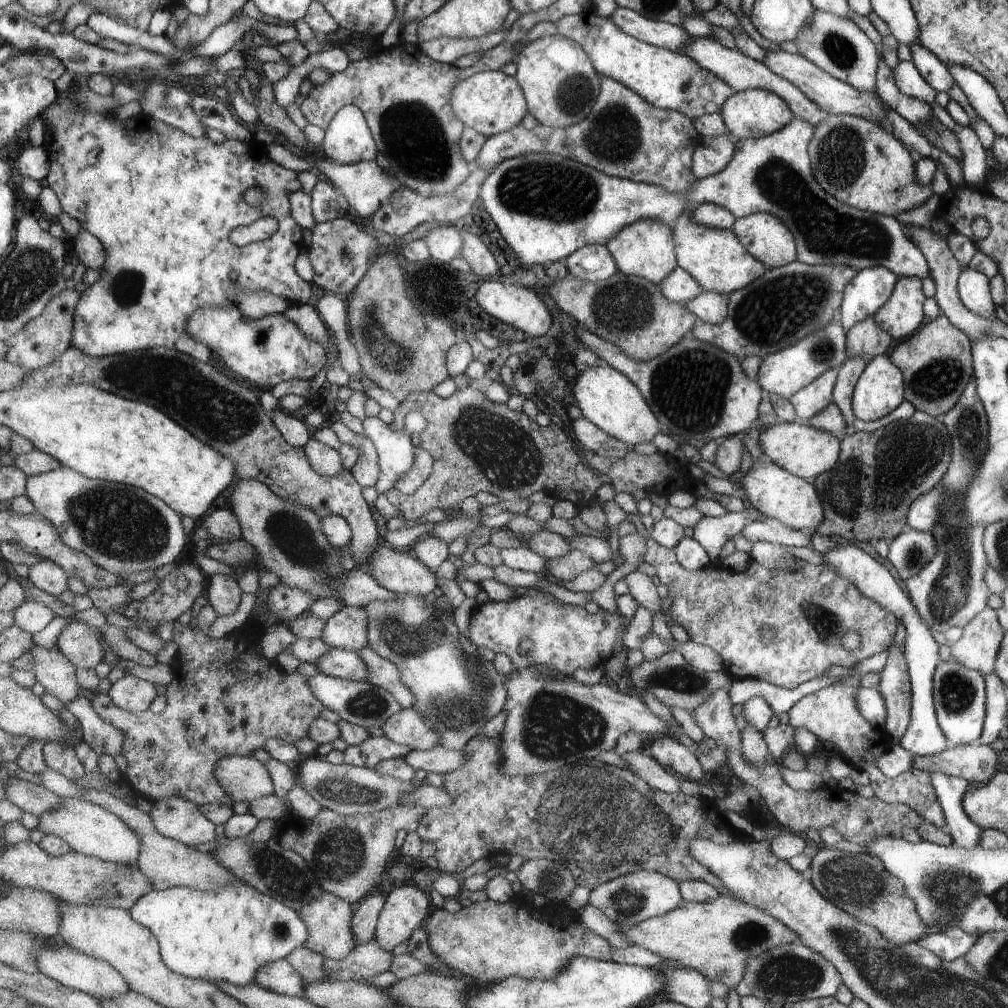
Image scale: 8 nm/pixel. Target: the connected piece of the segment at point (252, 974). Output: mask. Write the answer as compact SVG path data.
M245 882L229 885L228 887L217 889L216 891L198 891L191 890L187 887L171 887L160 891L154 888L145 896L142 896L142 898L134 904L134 907L130 911L132 912L132 915L136 921L139 921L142 925L150 928L155 933L155 936L159 939L163 960L167 963L167 966L169 966L171 970L188 977L203 979L211 982L229 981L231 984L236 985L248 985L255 983L259 968L273 962L275 959L285 958L297 947L302 947L305 945L310 937L310 930L298 911L289 908L282 902L279 902L275 897L263 894L263 892L261 892L259 889L256 889L254 886L251 886L249 883Z

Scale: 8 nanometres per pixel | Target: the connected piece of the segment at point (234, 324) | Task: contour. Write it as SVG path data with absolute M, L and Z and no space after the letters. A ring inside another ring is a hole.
M233 304L229 309L221 307L198 308L186 323L188 331L203 344L216 352L224 363L236 374L247 378L261 386L277 386L291 379L313 380L327 366L327 350L308 336L292 320L283 313L272 314L258 320L249 320L241 314L241 310Z

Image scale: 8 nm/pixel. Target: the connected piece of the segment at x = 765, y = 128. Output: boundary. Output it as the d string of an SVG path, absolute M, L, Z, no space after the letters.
M763 89L735 91L722 104L719 114L726 126L728 136L733 140L756 139L778 131L781 127L785 127L793 116L790 107L782 97L778 97L775 93L767 92Z

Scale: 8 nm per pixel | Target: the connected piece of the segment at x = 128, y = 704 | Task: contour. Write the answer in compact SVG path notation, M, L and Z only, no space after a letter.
M127 674L111 684L109 694L116 705L134 713L149 711L159 696L155 683Z

